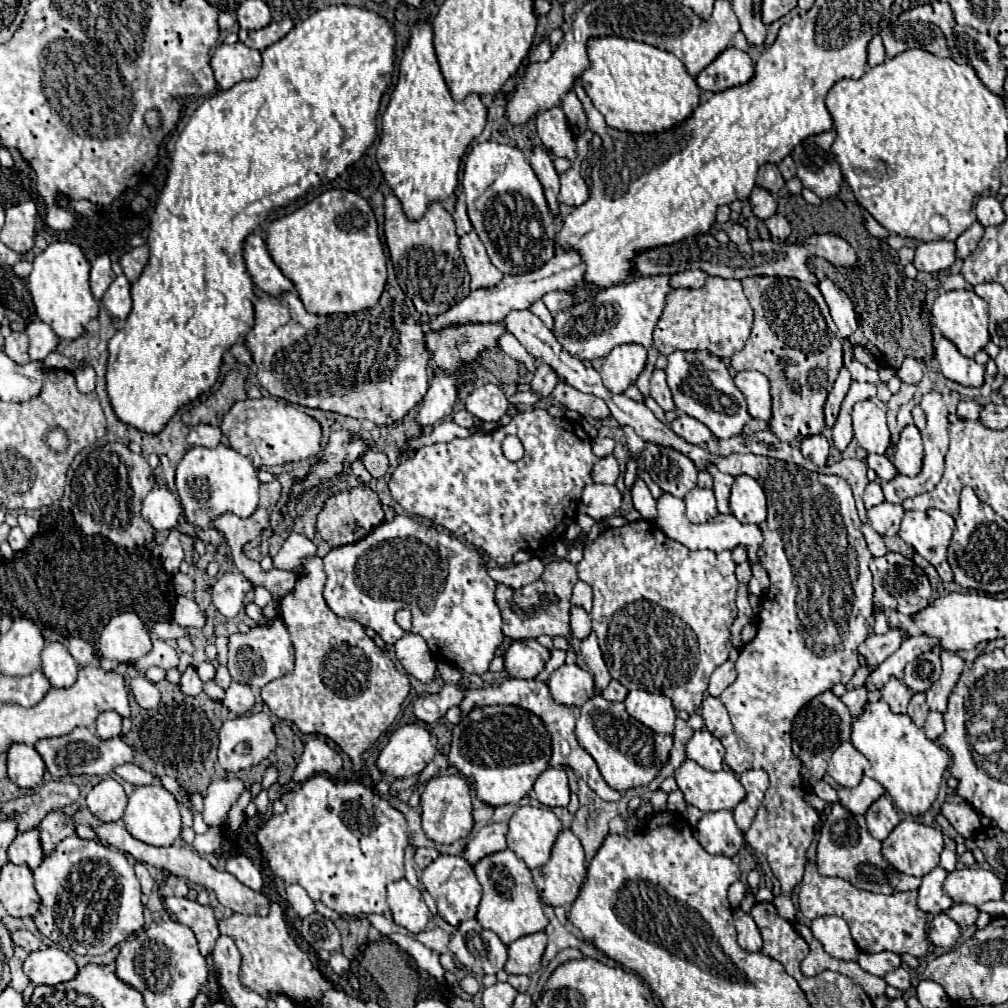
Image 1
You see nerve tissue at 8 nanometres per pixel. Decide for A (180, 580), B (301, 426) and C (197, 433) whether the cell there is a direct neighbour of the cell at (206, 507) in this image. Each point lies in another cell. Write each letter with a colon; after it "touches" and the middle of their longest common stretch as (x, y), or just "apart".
A: apart
B: touches (245, 457)
C: touches (205, 446)

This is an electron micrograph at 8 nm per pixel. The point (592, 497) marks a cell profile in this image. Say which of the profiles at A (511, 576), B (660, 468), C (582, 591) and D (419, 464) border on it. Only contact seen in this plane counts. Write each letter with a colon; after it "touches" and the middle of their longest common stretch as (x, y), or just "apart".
A: apart
B: apart
C: apart
D: touches (581, 496)

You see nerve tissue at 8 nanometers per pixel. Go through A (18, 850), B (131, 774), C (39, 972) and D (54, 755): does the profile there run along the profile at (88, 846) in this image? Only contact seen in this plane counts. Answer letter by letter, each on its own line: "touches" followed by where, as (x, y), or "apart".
A: touches (39, 864)
B: apart
C: touches (62, 948)
D: apart

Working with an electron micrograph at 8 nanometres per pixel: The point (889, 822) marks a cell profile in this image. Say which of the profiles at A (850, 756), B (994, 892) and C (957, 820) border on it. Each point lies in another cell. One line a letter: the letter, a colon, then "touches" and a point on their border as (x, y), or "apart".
A: apart
B: apart
C: apart

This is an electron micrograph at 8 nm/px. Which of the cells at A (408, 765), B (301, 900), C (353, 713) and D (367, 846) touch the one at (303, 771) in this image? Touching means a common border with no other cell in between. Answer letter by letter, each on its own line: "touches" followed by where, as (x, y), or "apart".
A: apart
B: apart
C: touches (320, 734)
D: touches (318, 773)

